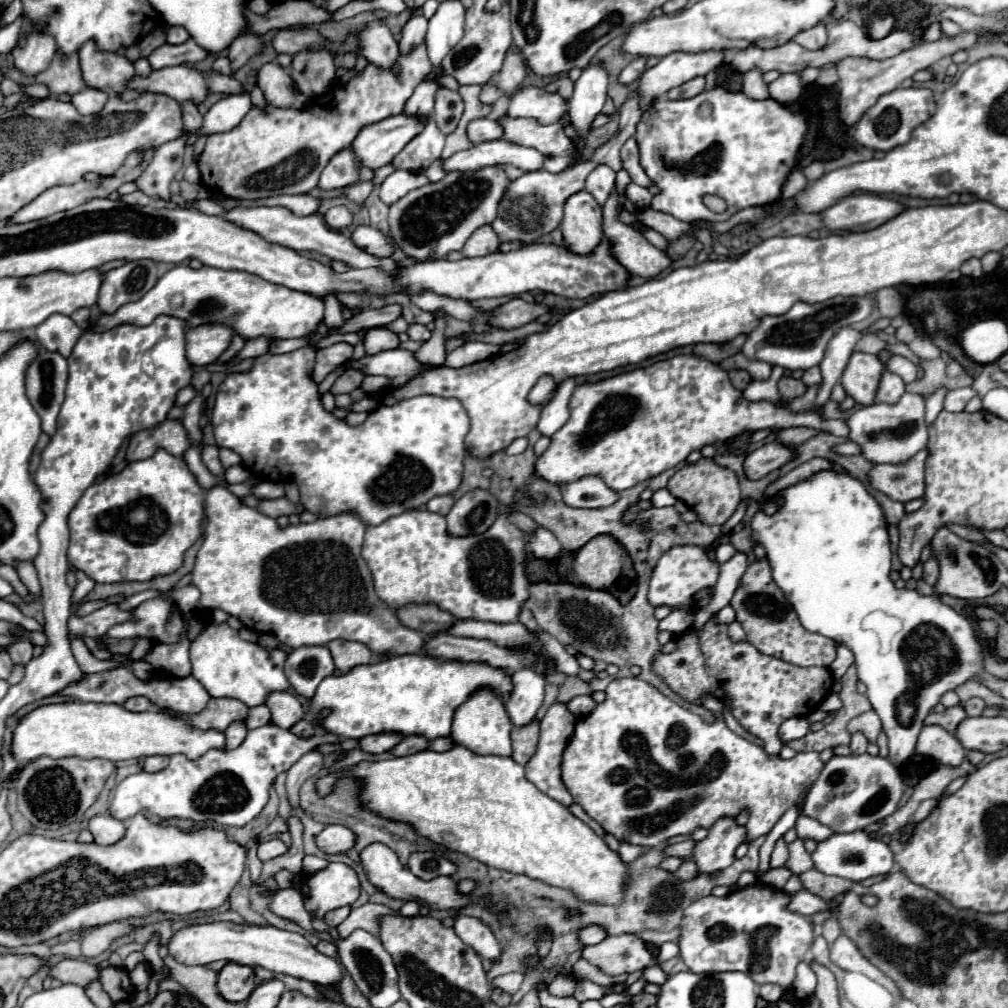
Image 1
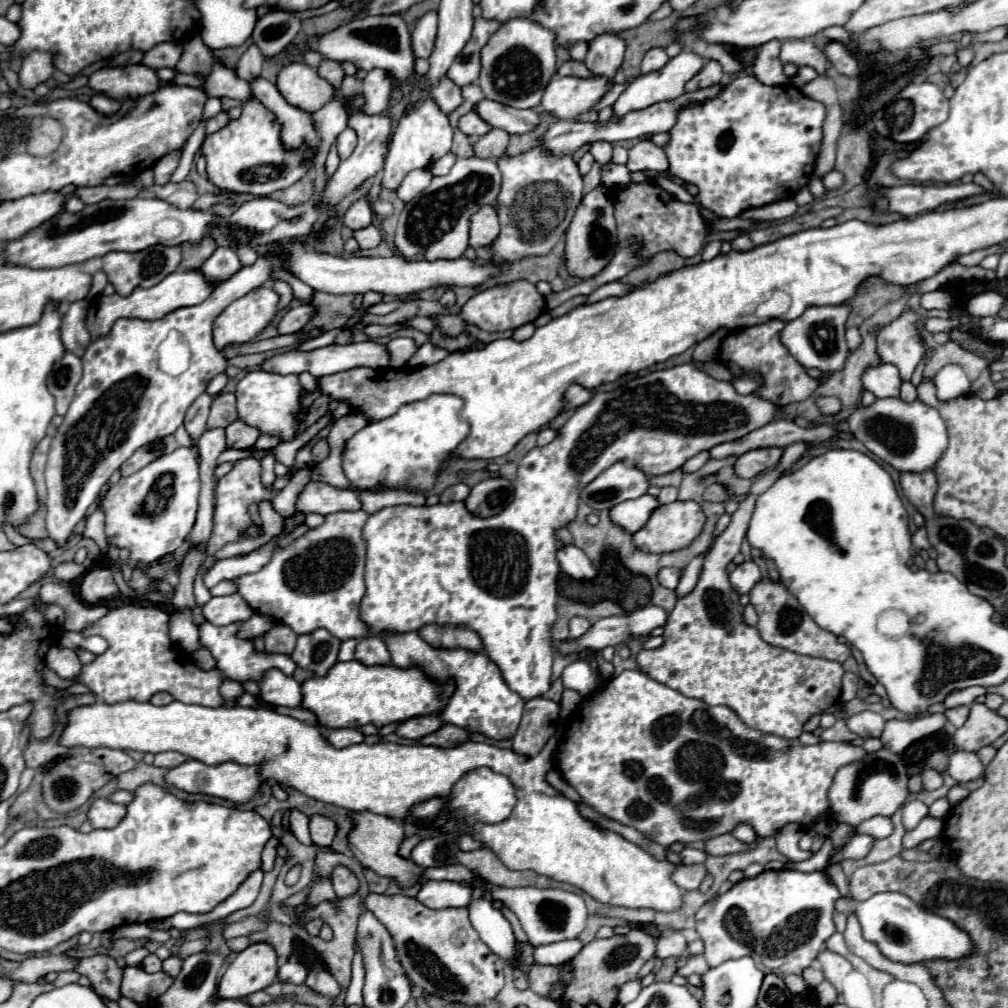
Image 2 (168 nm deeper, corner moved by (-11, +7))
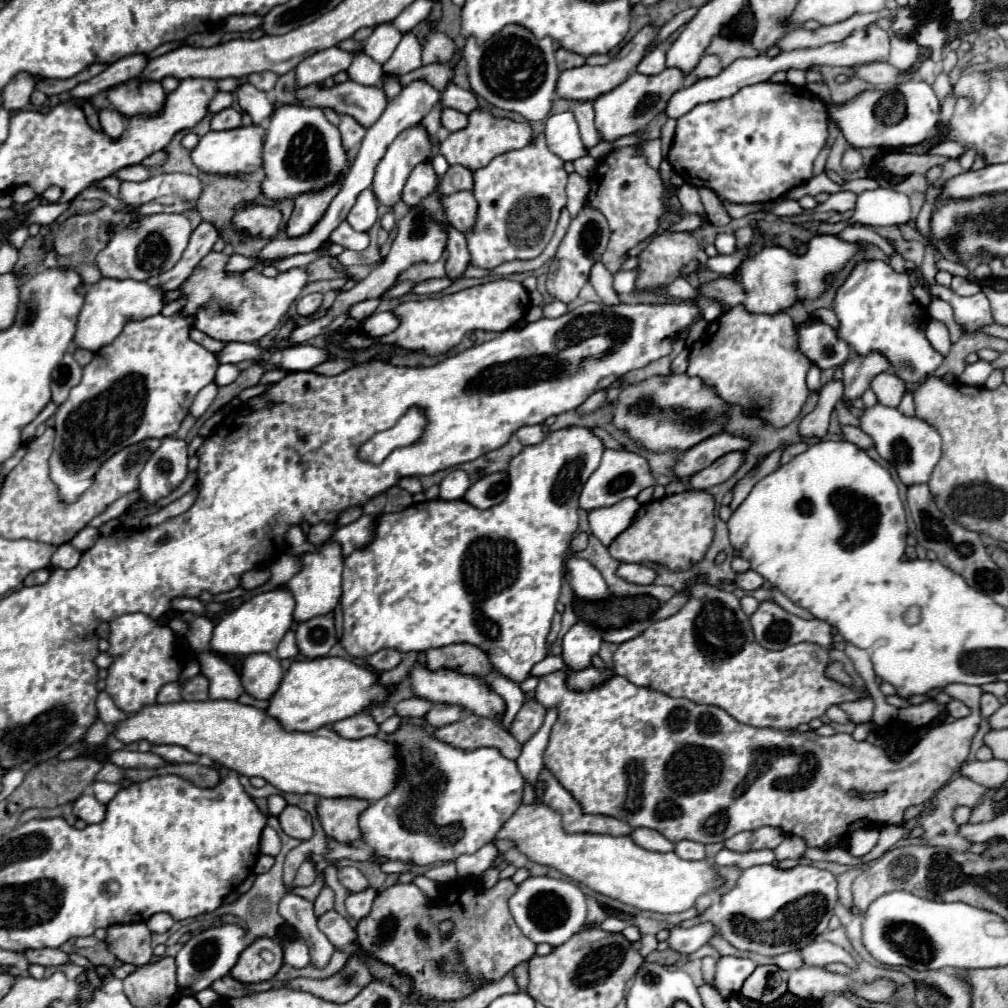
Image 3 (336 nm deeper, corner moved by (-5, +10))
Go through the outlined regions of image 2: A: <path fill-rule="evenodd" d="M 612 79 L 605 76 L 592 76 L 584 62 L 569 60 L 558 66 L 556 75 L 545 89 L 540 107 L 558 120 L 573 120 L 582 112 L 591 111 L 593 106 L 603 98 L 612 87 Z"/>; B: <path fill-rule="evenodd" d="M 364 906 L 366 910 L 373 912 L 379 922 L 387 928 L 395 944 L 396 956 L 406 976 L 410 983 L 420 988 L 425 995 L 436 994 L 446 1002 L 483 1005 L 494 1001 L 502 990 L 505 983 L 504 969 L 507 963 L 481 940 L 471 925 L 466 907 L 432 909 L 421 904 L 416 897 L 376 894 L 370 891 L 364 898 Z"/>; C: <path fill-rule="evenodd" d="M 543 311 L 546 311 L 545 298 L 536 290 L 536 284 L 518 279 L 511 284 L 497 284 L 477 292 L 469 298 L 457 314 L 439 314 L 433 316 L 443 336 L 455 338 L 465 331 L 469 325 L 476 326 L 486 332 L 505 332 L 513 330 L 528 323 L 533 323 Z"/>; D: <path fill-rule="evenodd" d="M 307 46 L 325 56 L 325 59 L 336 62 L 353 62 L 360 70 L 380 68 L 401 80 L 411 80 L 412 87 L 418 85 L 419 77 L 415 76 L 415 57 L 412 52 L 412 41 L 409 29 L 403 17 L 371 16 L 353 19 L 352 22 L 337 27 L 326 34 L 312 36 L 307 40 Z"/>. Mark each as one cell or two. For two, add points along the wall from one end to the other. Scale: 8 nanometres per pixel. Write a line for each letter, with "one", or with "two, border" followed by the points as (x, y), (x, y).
A: two, border (556, 75), (574, 75), (591, 76)
B: one
C: one
D: one

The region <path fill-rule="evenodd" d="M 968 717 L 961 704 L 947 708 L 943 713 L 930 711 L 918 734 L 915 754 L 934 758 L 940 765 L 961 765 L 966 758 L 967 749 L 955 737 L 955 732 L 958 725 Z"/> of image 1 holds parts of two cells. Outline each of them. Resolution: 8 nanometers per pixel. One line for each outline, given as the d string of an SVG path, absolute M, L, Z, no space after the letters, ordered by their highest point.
M958 704L957 707L950 707L941 712L936 712L934 710L930 711L926 718L924 718L925 725L938 725L944 727L946 731L955 734L958 725L967 719L969 716L964 711L963 706Z
M924 724L916 740L915 754L934 758L940 765L957 767L966 758L966 753L967 749L955 734L938 725Z

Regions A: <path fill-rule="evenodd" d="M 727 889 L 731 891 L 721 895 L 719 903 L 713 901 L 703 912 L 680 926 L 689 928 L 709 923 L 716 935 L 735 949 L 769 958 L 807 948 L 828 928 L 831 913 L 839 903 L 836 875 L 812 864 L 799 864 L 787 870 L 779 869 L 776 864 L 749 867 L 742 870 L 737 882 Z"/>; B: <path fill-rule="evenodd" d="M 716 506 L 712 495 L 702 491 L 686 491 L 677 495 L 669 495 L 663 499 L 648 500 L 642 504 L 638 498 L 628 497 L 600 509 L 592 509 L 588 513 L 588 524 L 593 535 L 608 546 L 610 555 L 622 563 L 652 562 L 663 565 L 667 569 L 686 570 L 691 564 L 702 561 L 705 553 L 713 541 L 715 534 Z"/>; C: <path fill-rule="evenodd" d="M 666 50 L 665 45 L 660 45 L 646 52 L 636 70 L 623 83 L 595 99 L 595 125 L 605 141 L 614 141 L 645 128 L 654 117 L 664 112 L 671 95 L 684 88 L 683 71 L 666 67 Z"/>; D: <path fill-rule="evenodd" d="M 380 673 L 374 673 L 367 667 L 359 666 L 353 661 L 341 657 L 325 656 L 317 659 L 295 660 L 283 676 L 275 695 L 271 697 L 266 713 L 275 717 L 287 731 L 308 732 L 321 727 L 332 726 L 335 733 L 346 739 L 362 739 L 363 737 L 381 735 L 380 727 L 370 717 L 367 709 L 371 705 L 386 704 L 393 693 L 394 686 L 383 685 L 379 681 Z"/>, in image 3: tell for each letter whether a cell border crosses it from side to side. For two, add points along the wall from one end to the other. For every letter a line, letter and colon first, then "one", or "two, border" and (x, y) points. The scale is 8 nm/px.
A: one
B: two, border (642, 504), (636, 511), (636, 515), (630, 525), (607, 545)
C: two, border (666, 68), (655, 74), (643, 74), (635, 71)
D: two, border (366, 711), (341, 718), (332, 726)

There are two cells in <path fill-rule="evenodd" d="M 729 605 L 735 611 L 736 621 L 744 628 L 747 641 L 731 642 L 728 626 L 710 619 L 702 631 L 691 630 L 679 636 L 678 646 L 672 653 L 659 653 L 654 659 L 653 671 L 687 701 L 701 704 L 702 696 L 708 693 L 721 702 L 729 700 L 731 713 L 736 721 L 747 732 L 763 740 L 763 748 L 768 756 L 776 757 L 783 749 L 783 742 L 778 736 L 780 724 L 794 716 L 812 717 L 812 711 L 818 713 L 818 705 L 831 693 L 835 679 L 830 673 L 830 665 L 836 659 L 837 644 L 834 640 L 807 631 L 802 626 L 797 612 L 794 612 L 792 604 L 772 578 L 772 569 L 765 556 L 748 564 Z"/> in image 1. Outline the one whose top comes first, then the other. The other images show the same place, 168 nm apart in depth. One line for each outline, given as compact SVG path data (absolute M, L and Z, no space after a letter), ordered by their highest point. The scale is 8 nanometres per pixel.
M767 557L756 558L753 563L748 564L729 605L732 605L735 611L736 621L746 632L747 642L756 647L760 653L801 667L830 668L836 659L837 644L834 640L807 631L802 626L797 612L794 612L792 604L772 578L772 569Z
M710 619L702 631L687 631L679 636L678 646L672 653L659 653L654 659L653 671L658 673L662 680L679 693L682 698L696 704L702 703L702 696L711 693L718 700L731 702L731 713L740 725L749 733L754 734L764 742L764 751L768 756L779 756L783 749L783 742L778 736L780 724L794 716L812 717L812 711L818 713L818 705L831 693L834 677L830 668L810 666L801 667L760 653L750 642L733 643L728 636L728 626L717 624Z

